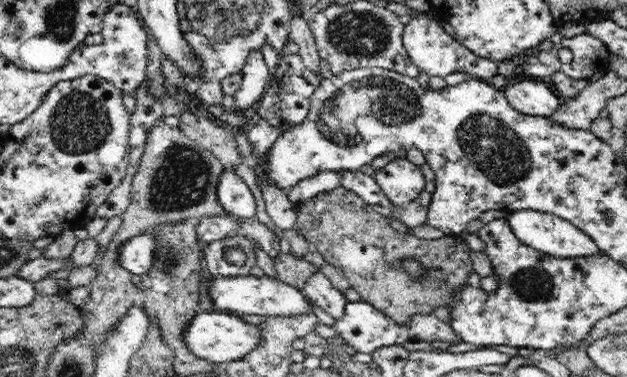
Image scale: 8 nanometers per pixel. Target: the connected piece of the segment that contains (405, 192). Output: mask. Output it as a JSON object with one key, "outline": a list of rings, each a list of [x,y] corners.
{"outline":[[[408,160],[388,162],[384,168],[375,171],[374,178],[383,195],[395,207],[413,203],[425,190],[426,180],[420,166]]]}

